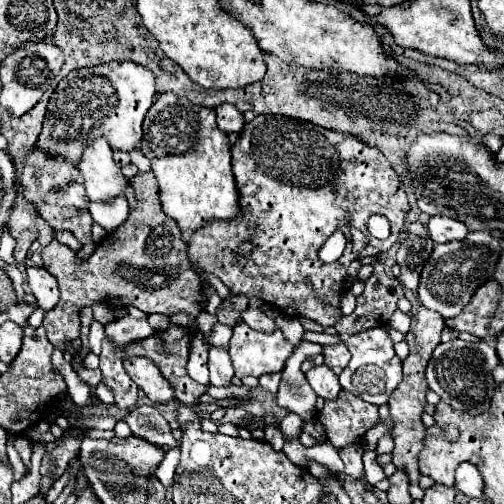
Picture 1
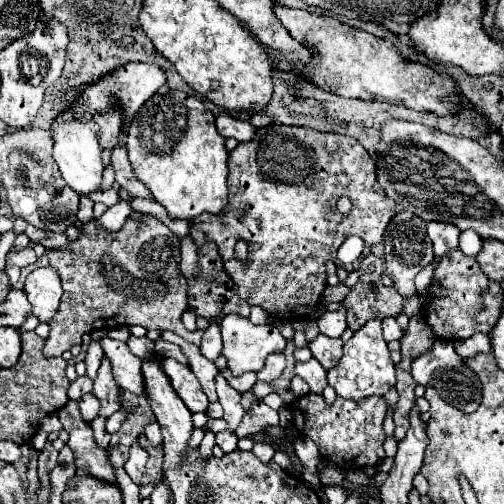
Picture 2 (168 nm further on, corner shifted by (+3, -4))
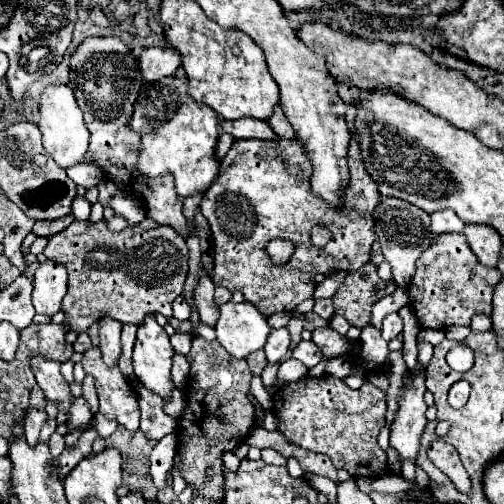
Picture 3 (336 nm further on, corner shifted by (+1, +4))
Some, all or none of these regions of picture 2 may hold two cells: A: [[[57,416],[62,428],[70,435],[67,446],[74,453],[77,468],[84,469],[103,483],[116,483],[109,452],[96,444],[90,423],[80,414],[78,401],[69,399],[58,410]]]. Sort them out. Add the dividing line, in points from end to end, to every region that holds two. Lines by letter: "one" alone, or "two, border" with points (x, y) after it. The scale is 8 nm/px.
A: one

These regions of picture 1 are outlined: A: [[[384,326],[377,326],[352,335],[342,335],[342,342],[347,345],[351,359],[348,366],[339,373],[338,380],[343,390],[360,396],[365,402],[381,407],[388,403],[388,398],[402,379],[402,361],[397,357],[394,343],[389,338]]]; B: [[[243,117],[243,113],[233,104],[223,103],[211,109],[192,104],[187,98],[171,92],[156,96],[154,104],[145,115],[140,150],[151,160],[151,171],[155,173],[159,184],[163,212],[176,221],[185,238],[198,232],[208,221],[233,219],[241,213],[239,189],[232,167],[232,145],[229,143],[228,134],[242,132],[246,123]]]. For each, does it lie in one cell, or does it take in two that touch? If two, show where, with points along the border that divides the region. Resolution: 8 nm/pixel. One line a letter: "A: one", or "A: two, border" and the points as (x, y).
A: one
B: two, border (215, 109), (216, 125), (227, 135)

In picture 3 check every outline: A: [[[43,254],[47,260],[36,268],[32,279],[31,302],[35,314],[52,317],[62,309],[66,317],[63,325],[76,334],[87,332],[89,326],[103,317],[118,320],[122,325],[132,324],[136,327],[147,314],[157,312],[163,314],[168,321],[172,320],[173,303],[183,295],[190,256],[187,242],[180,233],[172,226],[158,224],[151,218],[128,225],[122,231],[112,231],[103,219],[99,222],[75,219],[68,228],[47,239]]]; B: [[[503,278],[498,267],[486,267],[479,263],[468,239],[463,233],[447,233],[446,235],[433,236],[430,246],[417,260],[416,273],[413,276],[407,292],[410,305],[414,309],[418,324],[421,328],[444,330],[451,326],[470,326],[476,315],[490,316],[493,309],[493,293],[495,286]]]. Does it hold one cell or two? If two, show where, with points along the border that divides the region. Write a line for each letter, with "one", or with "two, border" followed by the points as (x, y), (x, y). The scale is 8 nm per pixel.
A: two, border (47, 259), (51, 258), (59, 261), (66, 270), (66, 290), (60, 302), (61, 308)
B: one

